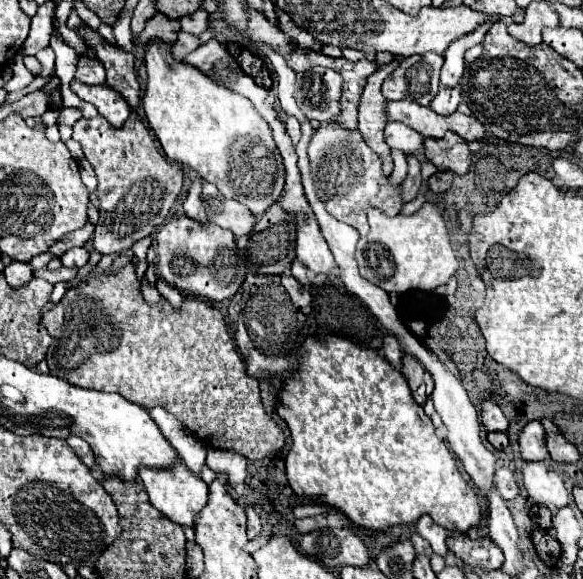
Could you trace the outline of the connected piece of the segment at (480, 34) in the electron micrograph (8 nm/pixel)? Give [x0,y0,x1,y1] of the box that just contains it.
[440,17,500,87]

